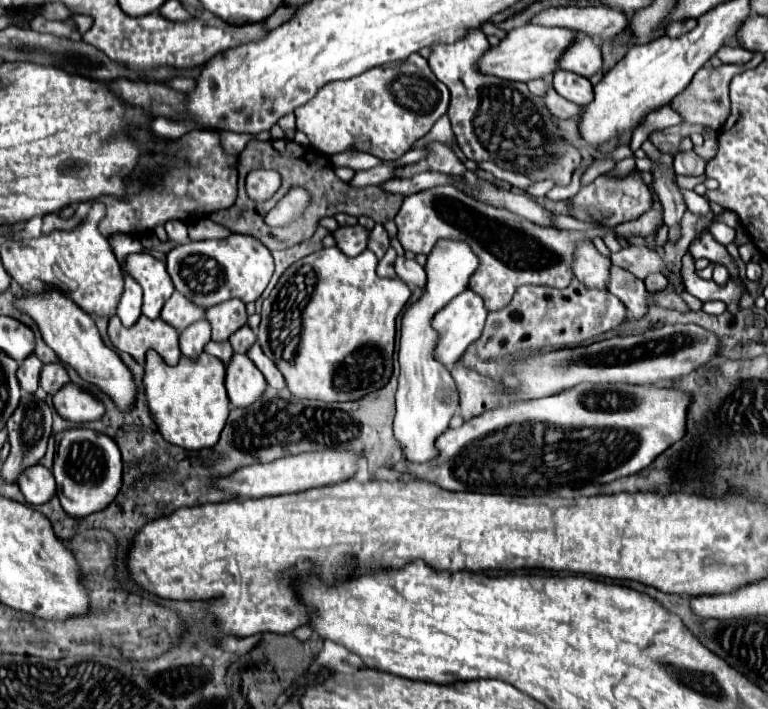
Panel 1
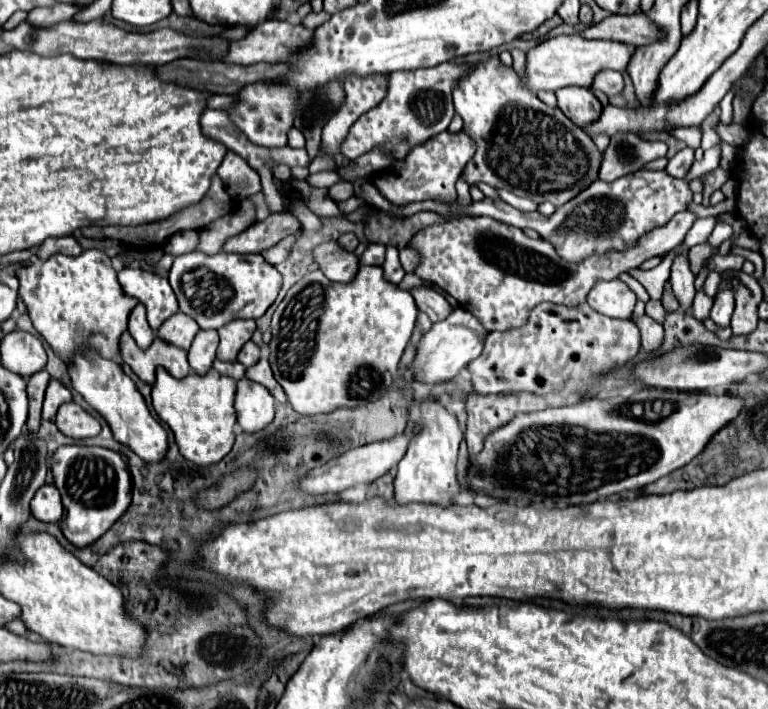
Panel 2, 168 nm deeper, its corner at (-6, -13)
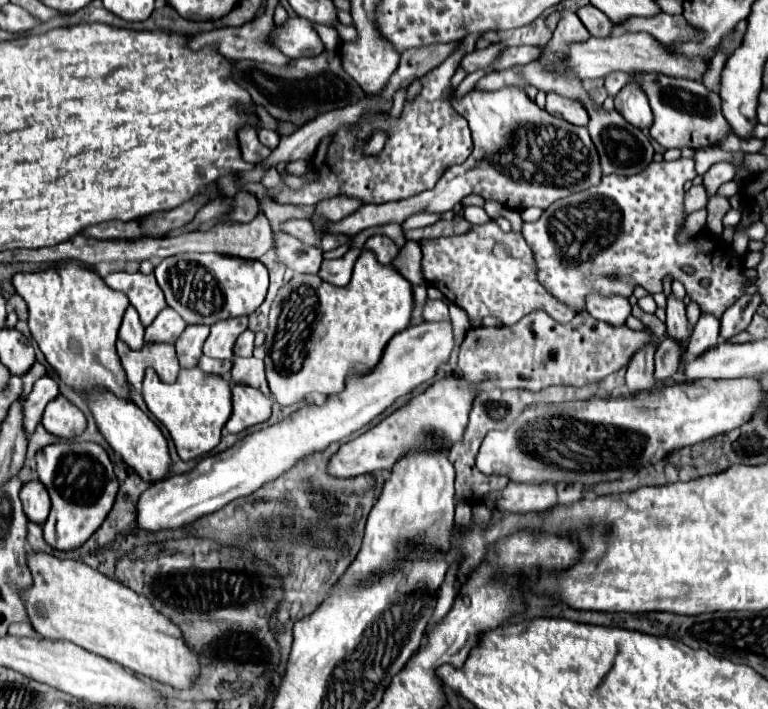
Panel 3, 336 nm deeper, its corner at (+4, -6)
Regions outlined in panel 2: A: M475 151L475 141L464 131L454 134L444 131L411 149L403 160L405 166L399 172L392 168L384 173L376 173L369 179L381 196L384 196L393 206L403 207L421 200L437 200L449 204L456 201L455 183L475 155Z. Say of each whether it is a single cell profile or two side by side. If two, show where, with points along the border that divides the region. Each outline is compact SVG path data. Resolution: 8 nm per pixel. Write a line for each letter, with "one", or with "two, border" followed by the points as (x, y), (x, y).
A: one

